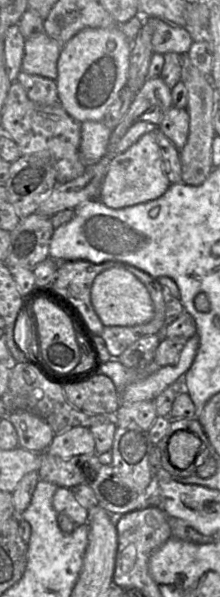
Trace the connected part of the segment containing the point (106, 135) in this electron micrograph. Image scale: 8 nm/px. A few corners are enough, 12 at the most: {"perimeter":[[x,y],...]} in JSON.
{"perimeter":[[81,123],[79,154],[86,166],[108,154],[112,130]]}

